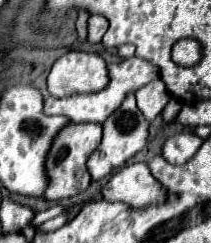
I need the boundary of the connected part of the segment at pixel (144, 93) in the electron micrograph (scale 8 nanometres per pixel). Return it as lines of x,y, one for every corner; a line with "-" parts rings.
161,78
149,82
147,86
139,88
135,92
137,96
137,106
141,108
141,112
147,116
147,120
155,120
155,116
165,108
165,104
169,102
169,92
165,90
165,84
161,82

